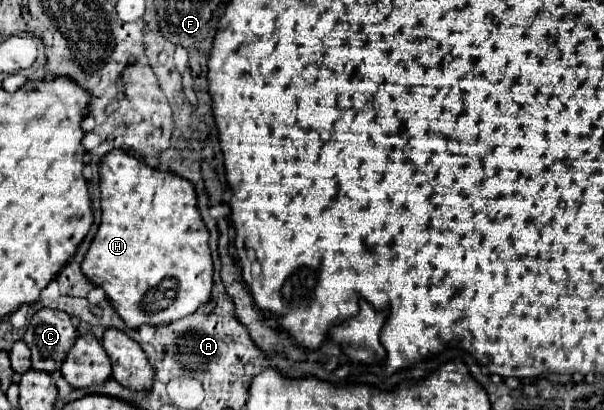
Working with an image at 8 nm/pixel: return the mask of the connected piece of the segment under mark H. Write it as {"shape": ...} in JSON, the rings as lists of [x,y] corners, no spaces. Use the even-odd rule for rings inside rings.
{"shape":[[[113,149],[113,151],[109,151],[101,159],[101,165],[99,165],[99,191],[101,191],[101,211],[103,211],[101,225],[99,225],[99,231],[97,231],[97,235],[95,235],[95,239],[93,239],[85,259],[81,263],[81,271],[85,273],[85,277],[93,285],[101,287],[107,293],[113,309],[119,313],[119,317],[125,321],[125,325],[129,329],[139,329],[141,325],[155,325],[155,327],[159,327],[159,325],[177,321],[181,317],[187,317],[187,315],[195,313],[197,307],[205,305],[209,301],[211,287],[213,287],[213,279],[211,279],[213,277],[213,259],[211,259],[211,251],[209,251],[209,243],[207,243],[209,241],[209,231],[207,231],[207,227],[205,227],[205,223],[203,223],[203,219],[199,215],[193,185],[189,181],[179,181],[179,177],[175,177],[173,173],[159,171],[159,169],[153,169],[153,167],[145,165],[141,159],[131,157],[125,151],[121,151],[121,149]]]}

